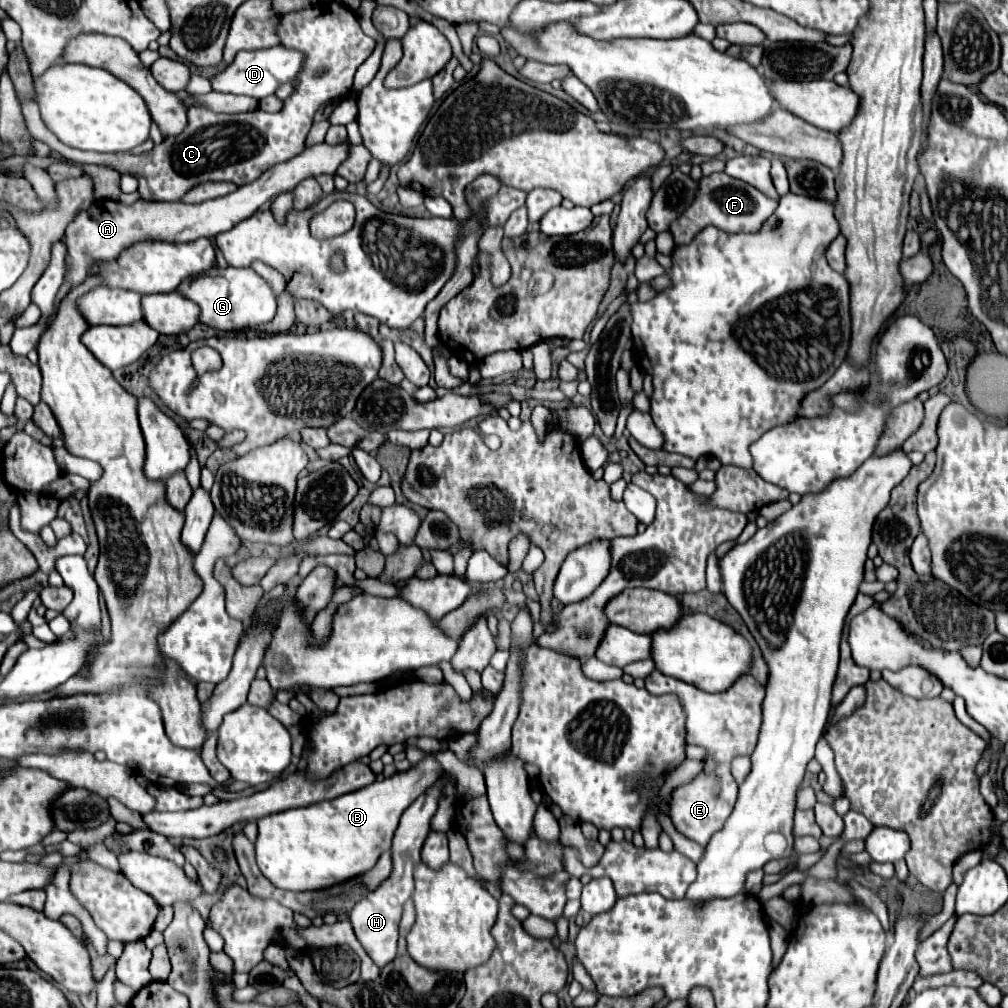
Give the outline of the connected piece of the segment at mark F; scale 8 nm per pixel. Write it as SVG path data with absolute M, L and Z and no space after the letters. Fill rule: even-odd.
M712 173L700 179L700 191L696 195L696 201L682 213L682 217L672 221L670 231L678 245L690 243L692 237L708 225L714 225L728 233L740 233L740 231L748 233L752 229L756 231L776 211L776 205L778 205L776 199L766 197L764 193L756 191L756 187L740 179L728 177L726 173Z

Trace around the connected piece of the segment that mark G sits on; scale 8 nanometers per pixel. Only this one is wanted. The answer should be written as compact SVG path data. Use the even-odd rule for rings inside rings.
M216 267L200 277L188 279L184 285L180 285L178 291L190 301L198 303L200 323L220 331L242 331L246 327L264 325L276 315L276 293L272 293L272 287L252 269Z

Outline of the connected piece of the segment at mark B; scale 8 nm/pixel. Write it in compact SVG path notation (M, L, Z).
M428 755L424 761L414 765L410 771L400 771L388 779L374 781L366 789L352 791L332 801L320 801L316 805L288 809L288 811L280 811L280 813L258 819L258 837L254 845L256 845L256 861L258 861L262 875L278 889L310 891L310 889L330 887L334 883L356 877L358 873L366 873L368 869L374 867L378 857L390 849L392 835L398 827L398 819L404 813L404 809L416 797L420 797L428 789L428 785L434 785L440 771L442 767L438 765L438 761L434 761Z

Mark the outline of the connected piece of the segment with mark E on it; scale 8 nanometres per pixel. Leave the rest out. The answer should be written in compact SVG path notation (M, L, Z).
M652 671L646 677L646 689L654 695L672 693L680 697L680 703L686 713L686 741L690 745L700 745L708 749L710 757L706 759L704 775L698 775L694 781L680 785L672 791L670 803L670 819L676 829L688 839L700 843L702 847L708 843L712 833L722 829L724 821L734 809L738 785L732 777L730 763L737 755L750 756L758 742L758 731L762 725L762 701L764 687L752 677L742 677L734 687L724 693L704 693L690 683L684 683L676 677L664 675L660 671Z

